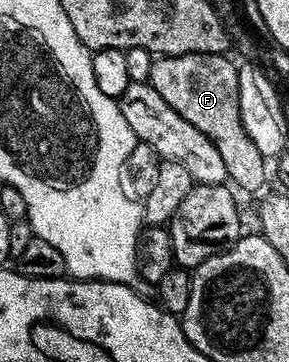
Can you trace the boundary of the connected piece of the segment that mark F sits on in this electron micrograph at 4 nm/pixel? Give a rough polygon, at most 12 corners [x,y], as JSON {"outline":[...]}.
{"outline":[[222,56],[157,58],[148,84],[208,136],[237,189],[266,158],[244,130],[239,67]]}

